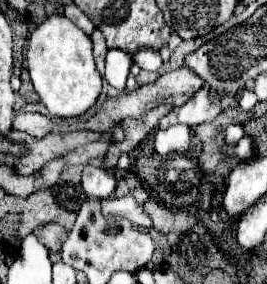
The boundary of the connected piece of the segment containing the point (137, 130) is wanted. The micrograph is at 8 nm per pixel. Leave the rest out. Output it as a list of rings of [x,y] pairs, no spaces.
[[[159,104],[155,108],[151,108],[151,112],[145,114],[145,118],[131,118],[131,120],[123,120],[121,126],[125,130],[125,138],[123,142],[115,142],[111,146],[111,150],[107,152],[107,166],[113,168],[119,160],[121,154],[129,154],[131,150],[135,150],[139,146],[139,142],[143,142],[147,138],[147,134],[159,124],[159,120],[163,116],[167,116],[171,110],[175,110],[169,104]]]

